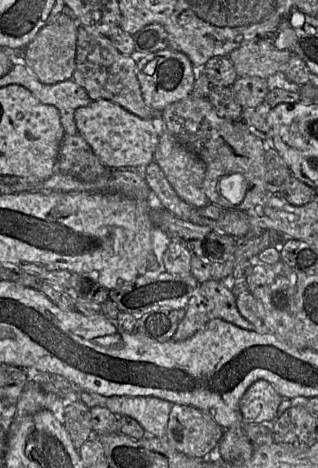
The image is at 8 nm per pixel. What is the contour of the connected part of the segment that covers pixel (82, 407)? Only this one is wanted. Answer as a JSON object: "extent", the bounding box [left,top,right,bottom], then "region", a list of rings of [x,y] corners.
{"extent":[63,400,95,451],"region":[[[80,400],[65,407],[63,425],[77,451],[88,439],[94,439],[95,433],[90,422],[90,408]]]}

